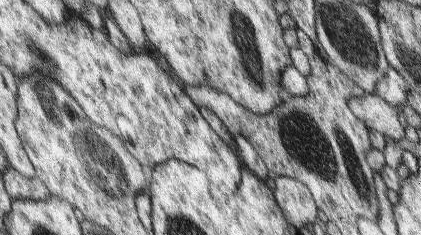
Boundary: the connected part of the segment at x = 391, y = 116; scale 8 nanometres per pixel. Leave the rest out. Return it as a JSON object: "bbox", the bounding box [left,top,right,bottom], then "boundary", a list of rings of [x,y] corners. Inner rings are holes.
{"bbox":[348,94,405,140],"boundary":[[[376,94],[354,96],[348,102],[348,107],[367,129],[378,131],[391,140],[401,140],[405,137],[399,107],[391,106]]]}

